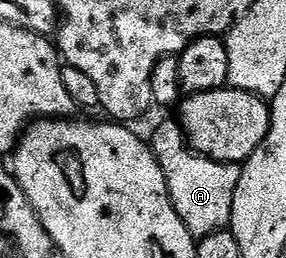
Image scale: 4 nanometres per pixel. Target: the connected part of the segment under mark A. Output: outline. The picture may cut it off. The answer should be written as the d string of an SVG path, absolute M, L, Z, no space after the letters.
M175 118L164 119L153 129L150 146L166 177L174 209L193 239L199 241L225 230L232 221L234 189L238 189L241 164L219 163L193 151Z

